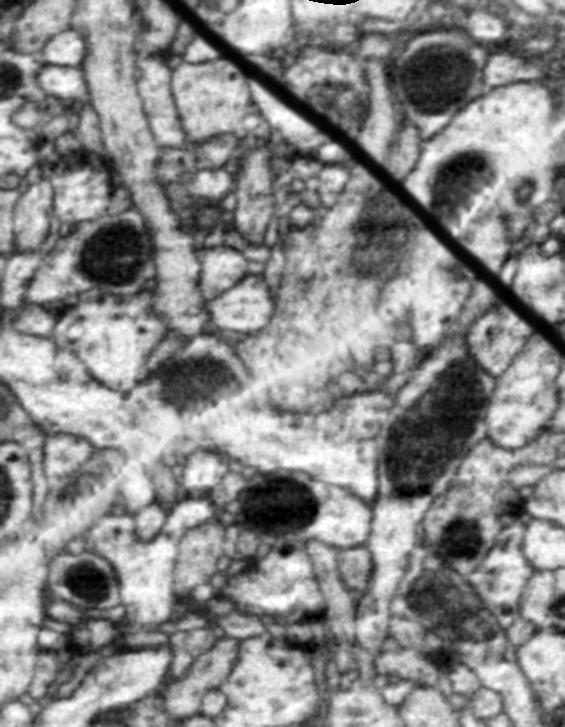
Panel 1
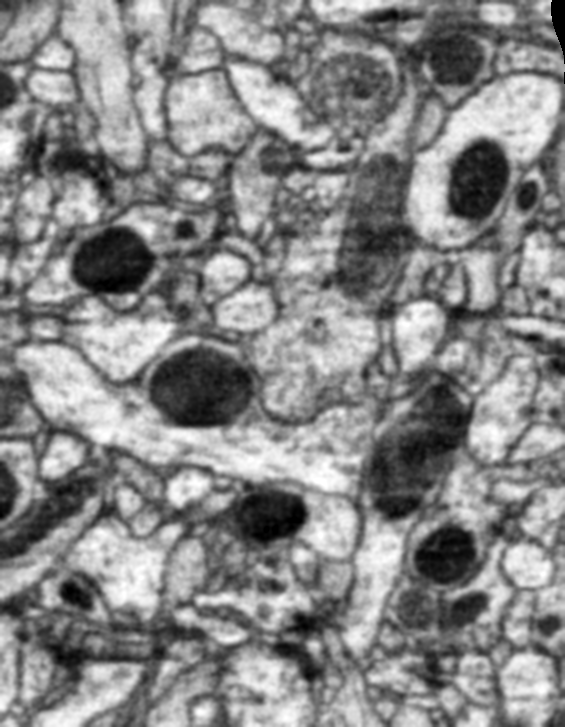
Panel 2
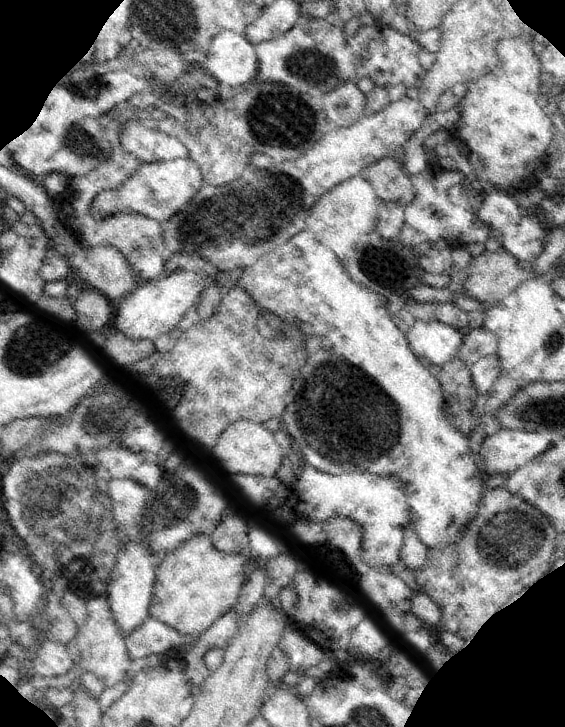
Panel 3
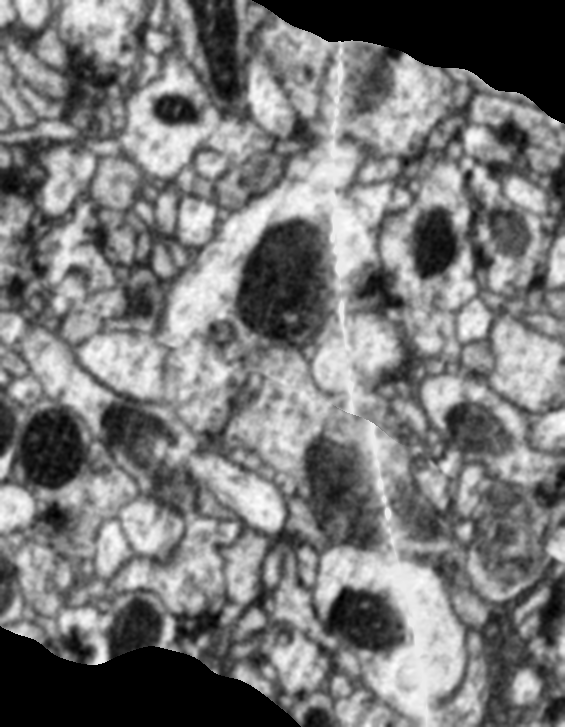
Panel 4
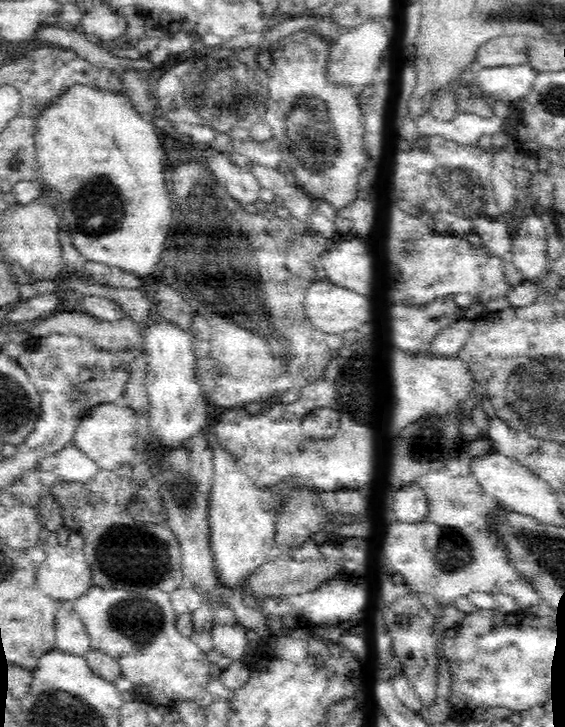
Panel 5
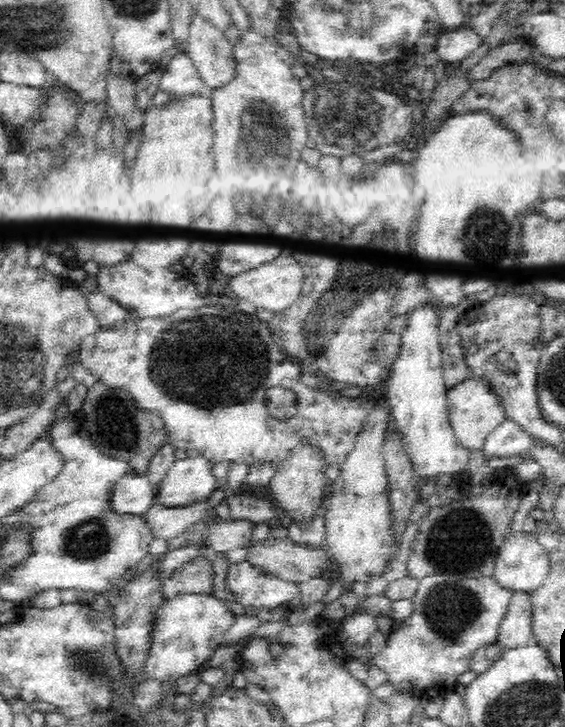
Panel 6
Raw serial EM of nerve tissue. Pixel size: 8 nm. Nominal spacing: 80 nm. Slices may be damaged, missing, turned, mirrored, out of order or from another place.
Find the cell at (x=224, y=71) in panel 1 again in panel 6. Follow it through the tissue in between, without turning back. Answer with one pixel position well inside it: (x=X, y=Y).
(x=177, y=147)

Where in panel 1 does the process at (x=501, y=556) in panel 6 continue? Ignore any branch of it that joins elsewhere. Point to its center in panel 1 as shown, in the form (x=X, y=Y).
(x=549, y=547)

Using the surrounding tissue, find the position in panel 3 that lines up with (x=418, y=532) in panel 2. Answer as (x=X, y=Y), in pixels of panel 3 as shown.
(x=287, y=155)

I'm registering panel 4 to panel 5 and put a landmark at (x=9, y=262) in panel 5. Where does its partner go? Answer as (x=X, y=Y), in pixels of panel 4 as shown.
(x=273, y=671)

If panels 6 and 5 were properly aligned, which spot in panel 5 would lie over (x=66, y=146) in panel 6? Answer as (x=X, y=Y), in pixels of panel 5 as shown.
(x=462, y=119)

